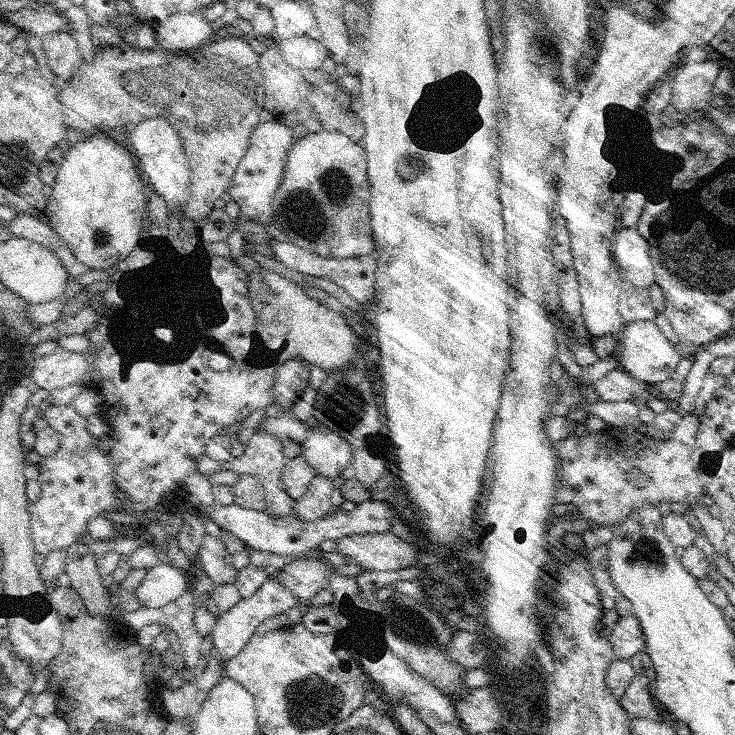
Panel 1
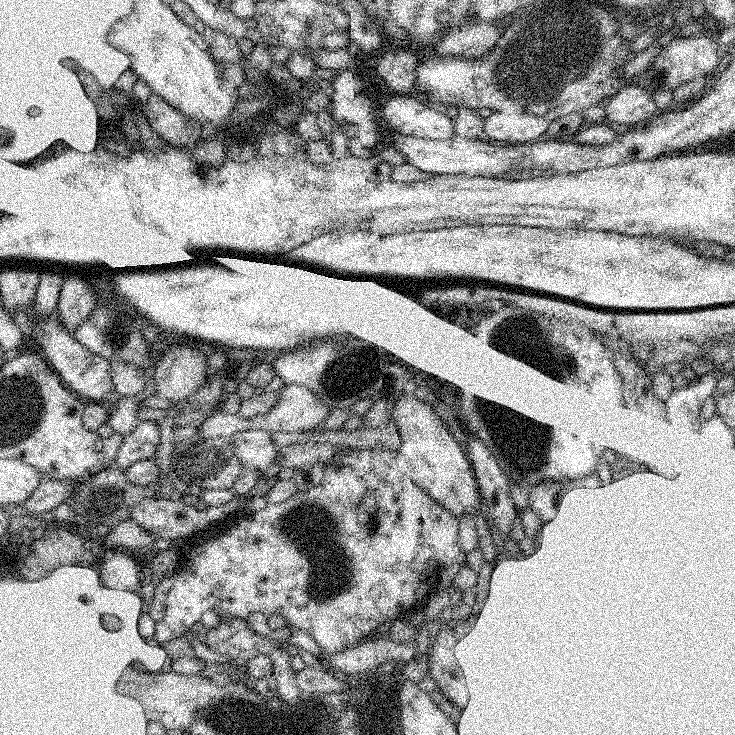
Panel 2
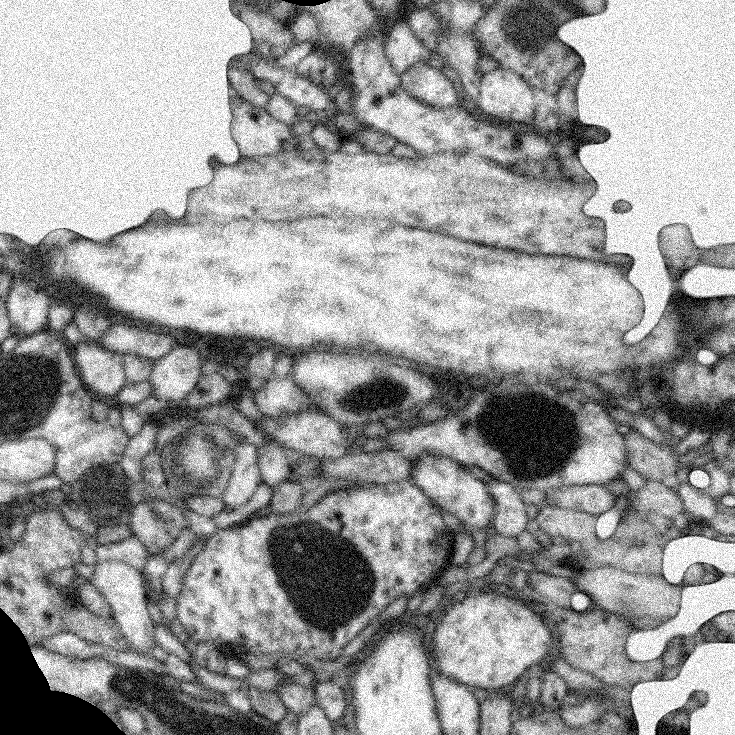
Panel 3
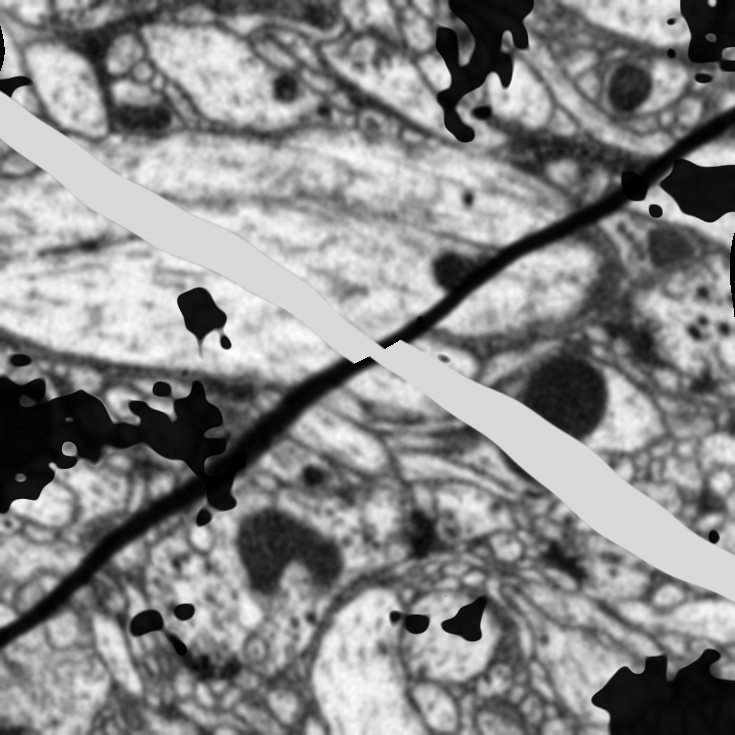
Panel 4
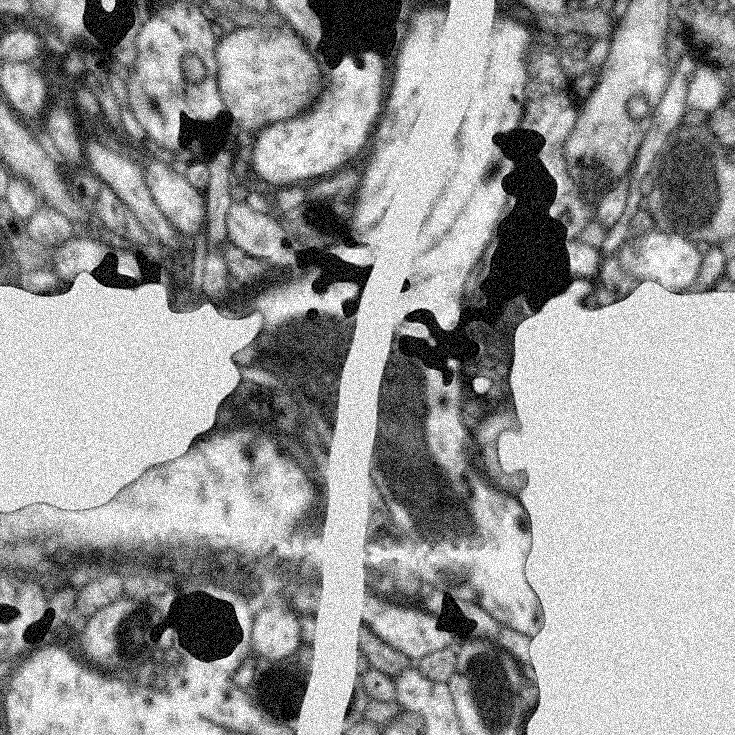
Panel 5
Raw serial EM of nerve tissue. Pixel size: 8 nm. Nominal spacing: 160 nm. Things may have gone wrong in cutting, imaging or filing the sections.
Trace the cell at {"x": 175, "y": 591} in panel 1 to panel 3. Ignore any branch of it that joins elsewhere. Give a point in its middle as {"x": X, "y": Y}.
{"x": 121, "y": 587}

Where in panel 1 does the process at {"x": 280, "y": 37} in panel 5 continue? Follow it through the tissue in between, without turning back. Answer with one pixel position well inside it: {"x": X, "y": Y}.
{"x": 97, "y": 205}

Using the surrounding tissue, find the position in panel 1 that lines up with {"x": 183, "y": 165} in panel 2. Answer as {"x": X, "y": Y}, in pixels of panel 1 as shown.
{"x": 561, "y": 570}

